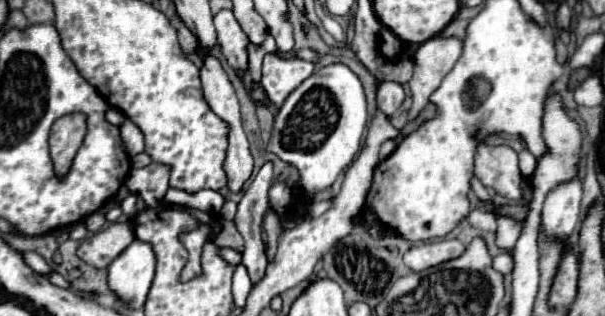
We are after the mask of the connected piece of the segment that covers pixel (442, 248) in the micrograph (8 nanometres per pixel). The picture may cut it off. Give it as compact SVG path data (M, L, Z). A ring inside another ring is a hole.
M438 240L438 242L428 242L422 246L414 246L404 254L404 262L408 268L414 272L422 272L426 268L438 266L442 262L454 260L464 252L464 244L460 240Z

